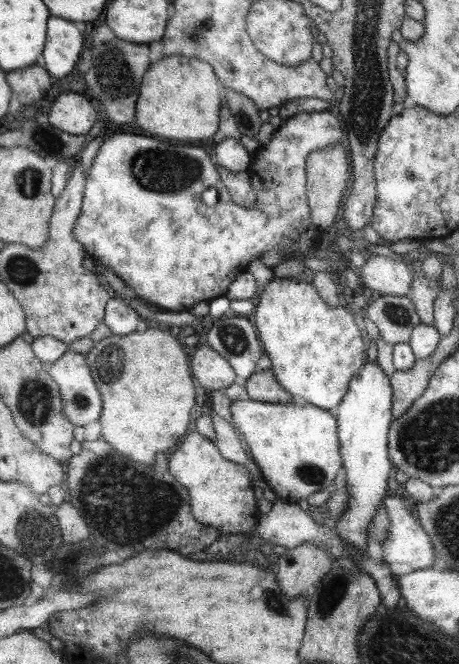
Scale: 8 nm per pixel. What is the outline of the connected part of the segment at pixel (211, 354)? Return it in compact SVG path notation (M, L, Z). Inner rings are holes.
M202 345L191 353L193 378L208 393L225 389L235 380L235 371L227 359L211 347Z

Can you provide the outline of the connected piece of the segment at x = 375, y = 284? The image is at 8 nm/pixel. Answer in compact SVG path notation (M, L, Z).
M366 253L364 264L356 276L366 293L373 290L380 296L406 297L412 290L413 272L410 265L384 255Z

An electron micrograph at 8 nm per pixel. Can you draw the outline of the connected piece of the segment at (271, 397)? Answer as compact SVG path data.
M271 369L255 370L246 380L245 390L249 399L268 404L295 402L288 393L276 381L276 375Z

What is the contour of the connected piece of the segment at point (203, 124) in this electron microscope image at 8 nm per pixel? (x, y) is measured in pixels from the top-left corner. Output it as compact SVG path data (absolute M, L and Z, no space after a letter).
M172 55L149 66L149 74L144 76L135 114L135 120L143 130L184 143L213 136L218 127L222 87L209 63L195 57Z

